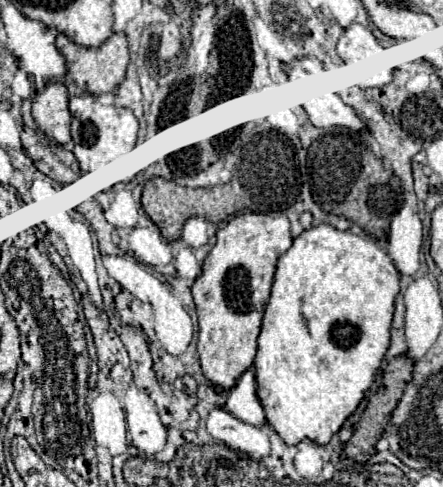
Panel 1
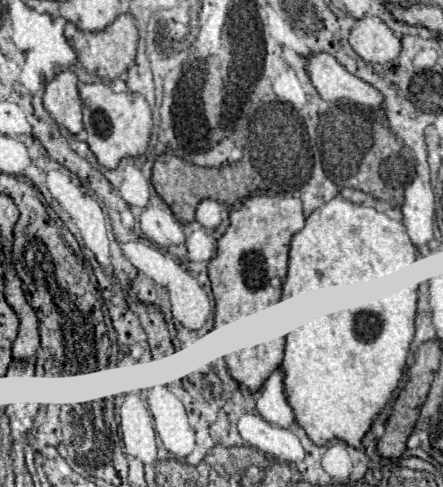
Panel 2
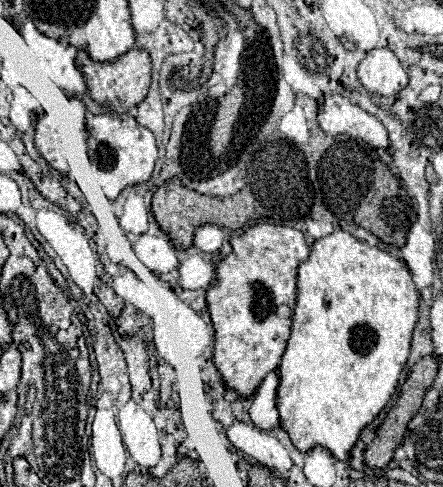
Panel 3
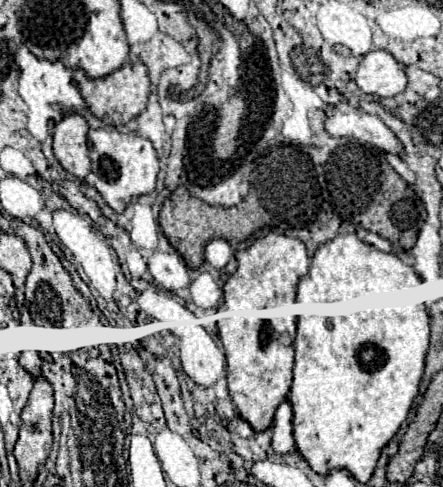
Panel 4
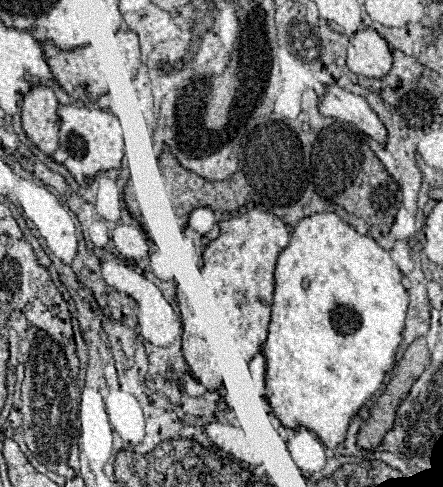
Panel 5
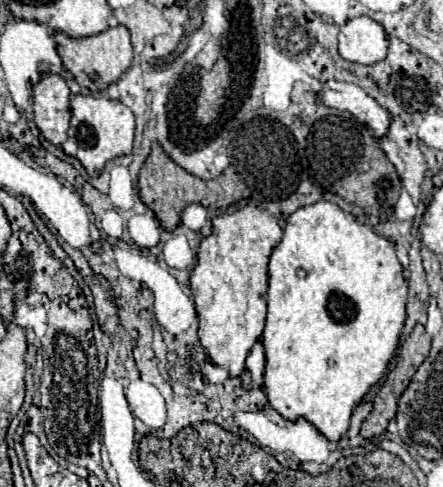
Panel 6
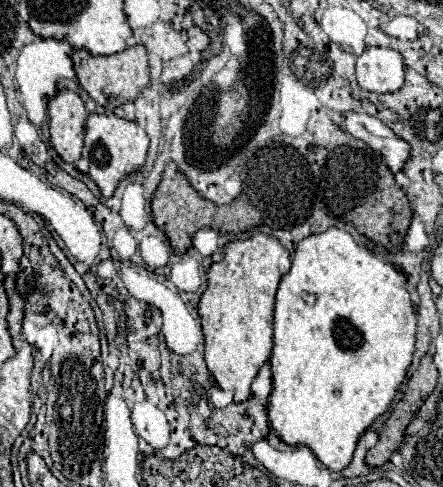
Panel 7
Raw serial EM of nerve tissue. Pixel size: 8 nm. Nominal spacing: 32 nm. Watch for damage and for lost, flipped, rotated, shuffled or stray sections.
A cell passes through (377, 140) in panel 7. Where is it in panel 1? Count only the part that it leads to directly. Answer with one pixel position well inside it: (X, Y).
(326, 109)

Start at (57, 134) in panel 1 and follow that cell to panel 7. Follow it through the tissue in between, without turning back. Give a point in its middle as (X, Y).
(67, 113)

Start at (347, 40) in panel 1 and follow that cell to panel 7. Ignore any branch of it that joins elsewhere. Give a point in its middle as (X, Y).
(379, 70)

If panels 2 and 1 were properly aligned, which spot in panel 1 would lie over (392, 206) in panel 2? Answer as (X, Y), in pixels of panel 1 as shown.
(380, 236)

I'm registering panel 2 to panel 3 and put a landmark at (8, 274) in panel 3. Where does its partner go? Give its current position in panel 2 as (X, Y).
(21, 236)

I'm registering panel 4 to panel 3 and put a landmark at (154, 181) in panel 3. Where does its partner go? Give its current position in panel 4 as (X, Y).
(158, 195)

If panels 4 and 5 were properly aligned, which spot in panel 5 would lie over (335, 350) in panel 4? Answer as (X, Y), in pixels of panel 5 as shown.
(310, 313)

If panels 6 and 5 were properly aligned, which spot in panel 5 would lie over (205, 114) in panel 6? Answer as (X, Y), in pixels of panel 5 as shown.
(217, 118)

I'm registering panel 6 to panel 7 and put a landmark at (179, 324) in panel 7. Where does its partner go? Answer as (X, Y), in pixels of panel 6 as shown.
(172, 300)

